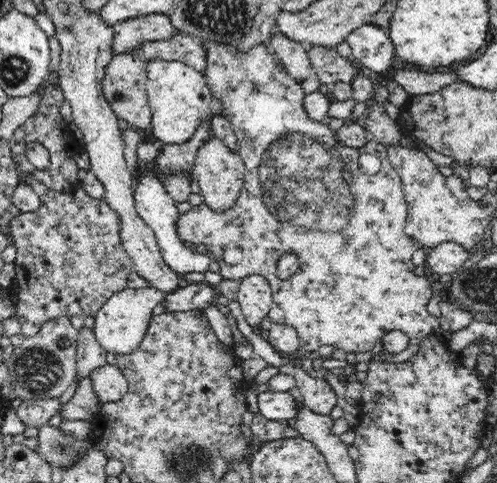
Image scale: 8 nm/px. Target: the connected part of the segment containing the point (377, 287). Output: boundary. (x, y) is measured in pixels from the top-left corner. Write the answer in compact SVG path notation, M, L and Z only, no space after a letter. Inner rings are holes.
M204 42L206 46L206 59L207 73L205 74L205 81L210 88L214 88L216 97L220 104L222 104L222 110L226 114L226 118L230 120L232 124L233 132L236 133L236 138L239 140L240 145L240 157L244 160L245 169L247 172L244 175L244 187L240 191L240 197L237 199L237 205L227 213L216 213L208 208L204 203L194 207L188 213L184 213L179 218L177 226L178 236L182 238L182 241L190 241L193 243L194 248L205 250L208 254L211 254L212 258L220 265L220 273L225 279L242 280L248 275L256 274L265 277L271 285L271 292L273 293L273 305L270 309L268 317L273 323L279 323L280 325L288 325L293 327L298 332L301 355L306 355L309 351L316 351L320 349L322 345L331 345L333 349L344 350L347 353L370 353L376 358L380 359L385 357L386 361L398 364L404 361L408 361L414 358L420 350L420 343L423 339L430 334L434 334L438 327L441 327L439 317L432 315L430 310L428 311L428 303L430 299L434 297L434 291L432 290L431 278L425 276L418 276L414 272L416 265L412 262L414 253L422 247L422 245L416 241L413 241L407 236L405 232L406 220L408 220L407 202L405 201L405 195L402 191L402 184L398 172L392 167L390 160L388 159L387 149L380 143L370 141L367 146L360 148L347 147L338 136L337 131L334 131L328 124L324 124L322 120L316 121L311 119L305 111L304 101L305 92L302 89L302 85L298 84L280 64L277 64L274 58L266 52L266 48L263 45L256 45L254 49L250 49L248 53L237 53L233 49L234 44L231 45L218 45L213 42ZM362 153L370 153L376 155L381 161L381 168L379 172L374 175L367 175L362 172L360 166L358 166L358 158ZM228 245L234 245L238 249L242 249L244 257L238 265L230 265L224 261L224 249ZM286 253L292 253L297 257L302 269L304 265L304 271L298 271L294 273L293 277L282 281L276 273L276 267L278 267L278 261L282 255ZM393 329L400 329L404 331L409 337L408 348L398 355L392 355L392 353L386 353L382 347L382 336Z

